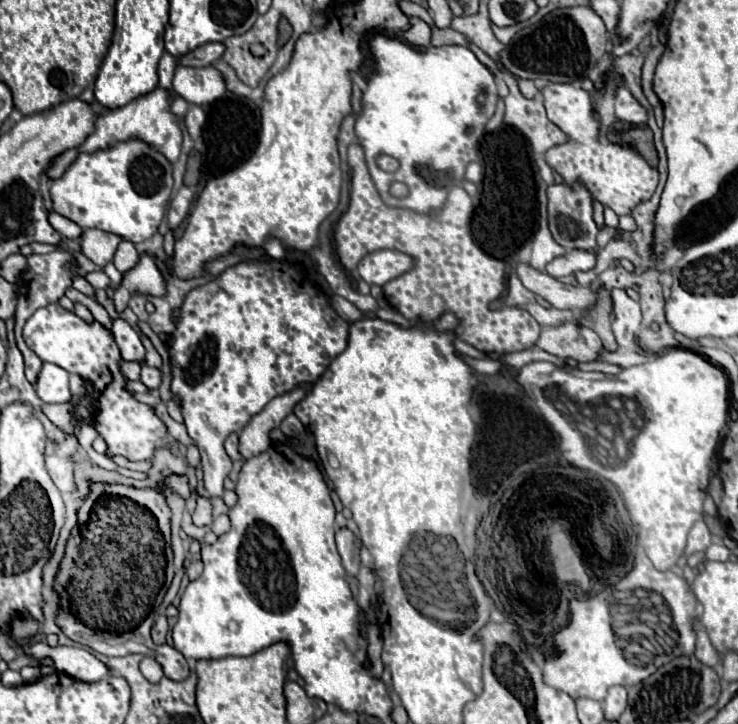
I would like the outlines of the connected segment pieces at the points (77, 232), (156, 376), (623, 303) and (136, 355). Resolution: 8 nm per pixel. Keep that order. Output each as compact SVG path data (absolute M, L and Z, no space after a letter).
M51 212L51 214L49 214L49 222L51 222L51 226L53 226L61 236L65 236L65 238L77 240L77 238L81 238L81 234L83 234L83 228L81 228L81 226L77 226L73 220L69 220L69 218L65 218L65 216L57 214L57 212Z
M143 366L143 370L141 370L141 382L147 388L159 388L159 384L161 384L161 370Z
M611 290L613 298L613 332L621 346L629 346L635 342L635 328L641 324L641 308L635 300L631 300L625 290Z
M121 318L113 320L113 338L121 350L123 360L137 360L141 362L145 358L145 346L139 338L139 334Z

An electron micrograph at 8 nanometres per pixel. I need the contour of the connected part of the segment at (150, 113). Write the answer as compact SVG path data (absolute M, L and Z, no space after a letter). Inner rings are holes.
M155 88L155 92L151 92L151 96L147 96L147 100L135 100L135 104L127 104L127 108L123 108L123 112L97 112L97 120L95 120L95 130L85 138L85 142L77 148L65 150L63 154L55 156L51 162L51 168L47 168L47 176L51 180L57 180L63 176L63 172L71 166L71 162L75 162L75 158L81 152L93 154L99 148L105 150L109 146L113 146L115 142L127 142L127 140L143 140L145 144L149 144L151 148L155 148L157 152L161 152L171 164L177 162L179 158L179 150L181 150L181 128L175 120L175 116L169 112L169 98L173 96L171 90L163 90L163 88Z

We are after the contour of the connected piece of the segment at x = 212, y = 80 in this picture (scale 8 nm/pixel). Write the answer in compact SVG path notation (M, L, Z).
M177 66L173 74L173 92L191 104L211 104L225 96L227 88L223 76L213 68L189 68Z

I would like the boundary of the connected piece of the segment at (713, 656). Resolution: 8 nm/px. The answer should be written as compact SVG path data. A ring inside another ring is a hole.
M695 622L693 628L695 628L695 632L697 632L697 650L695 650L695 656L697 656L703 664L707 664L707 666L715 666L717 660L719 660L719 652L715 652L715 648L713 648L711 642L709 642L709 636L707 636L705 628L703 628L699 622Z

